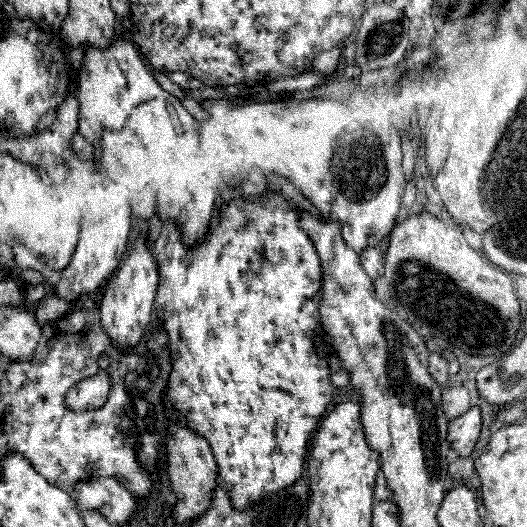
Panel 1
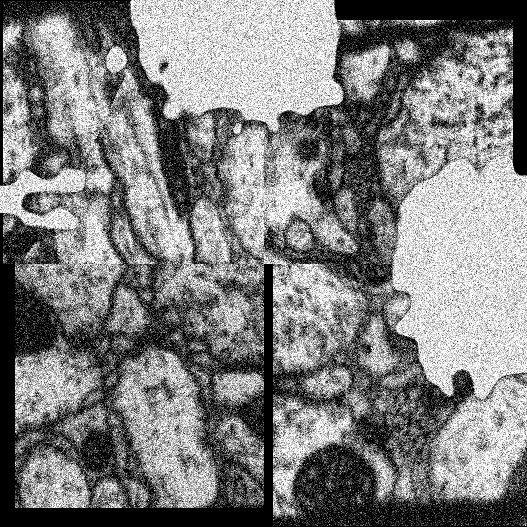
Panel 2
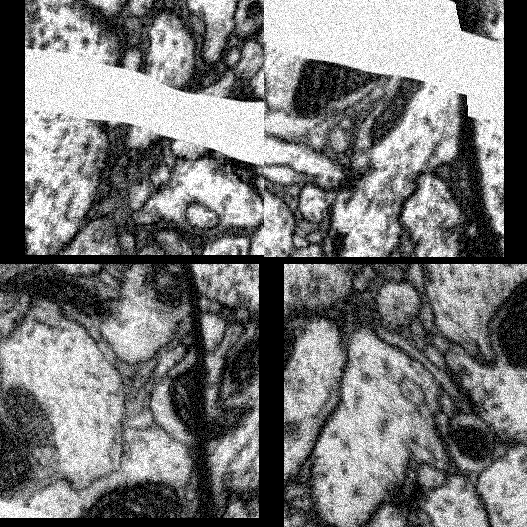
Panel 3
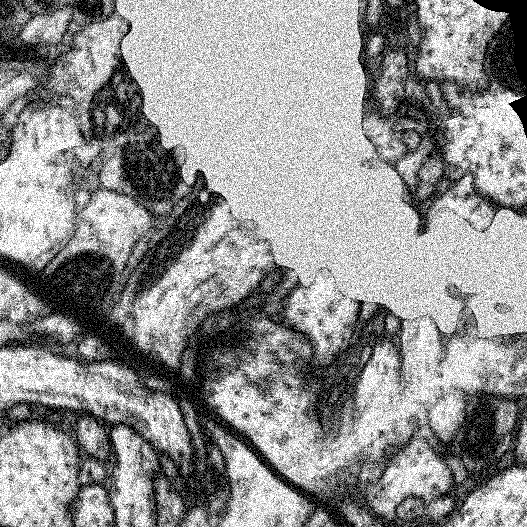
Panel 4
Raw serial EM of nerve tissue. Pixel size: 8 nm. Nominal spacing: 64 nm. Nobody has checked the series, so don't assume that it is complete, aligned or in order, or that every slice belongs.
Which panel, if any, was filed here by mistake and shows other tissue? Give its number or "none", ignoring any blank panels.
none

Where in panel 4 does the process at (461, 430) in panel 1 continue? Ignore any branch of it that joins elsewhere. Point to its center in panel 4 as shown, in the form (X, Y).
(95, 442)

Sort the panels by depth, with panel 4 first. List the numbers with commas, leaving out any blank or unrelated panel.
4, 3, 2, 1

